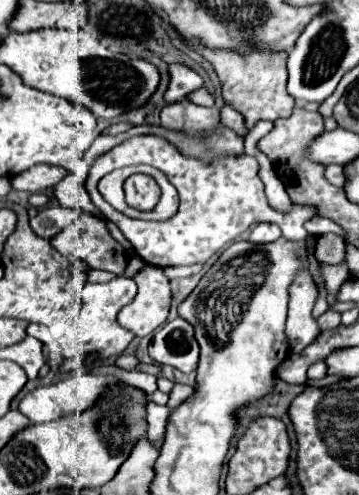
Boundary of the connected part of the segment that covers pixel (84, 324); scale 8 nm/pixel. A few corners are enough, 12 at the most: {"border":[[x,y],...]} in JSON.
{"border":[[124,275],[72,282],[78,303],[50,325],[28,323],[50,372],[73,351],[120,355],[134,333],[118,313],[136,297]]}

